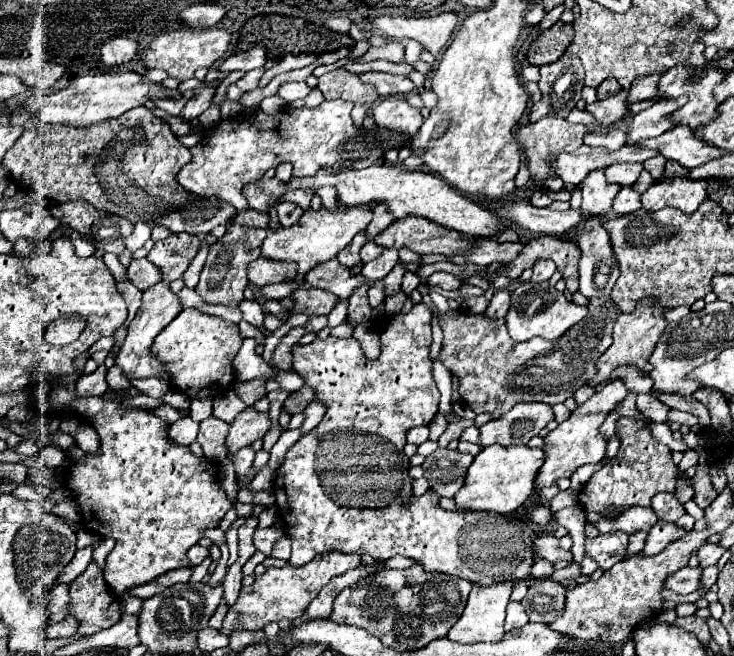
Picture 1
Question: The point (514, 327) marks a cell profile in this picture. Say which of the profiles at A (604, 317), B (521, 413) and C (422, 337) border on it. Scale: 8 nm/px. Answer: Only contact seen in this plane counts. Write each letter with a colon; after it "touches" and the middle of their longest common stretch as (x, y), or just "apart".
A: touches (542, 337)
B: apart
C: apart

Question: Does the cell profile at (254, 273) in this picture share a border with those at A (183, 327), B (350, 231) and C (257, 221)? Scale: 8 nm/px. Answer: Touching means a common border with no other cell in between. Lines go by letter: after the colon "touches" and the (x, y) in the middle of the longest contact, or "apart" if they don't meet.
A: apart
B: touches (284, 260)
C: apart

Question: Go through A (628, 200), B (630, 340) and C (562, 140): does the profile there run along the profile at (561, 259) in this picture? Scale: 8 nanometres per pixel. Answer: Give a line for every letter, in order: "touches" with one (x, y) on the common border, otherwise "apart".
A: apart
B: apart
C: apart

